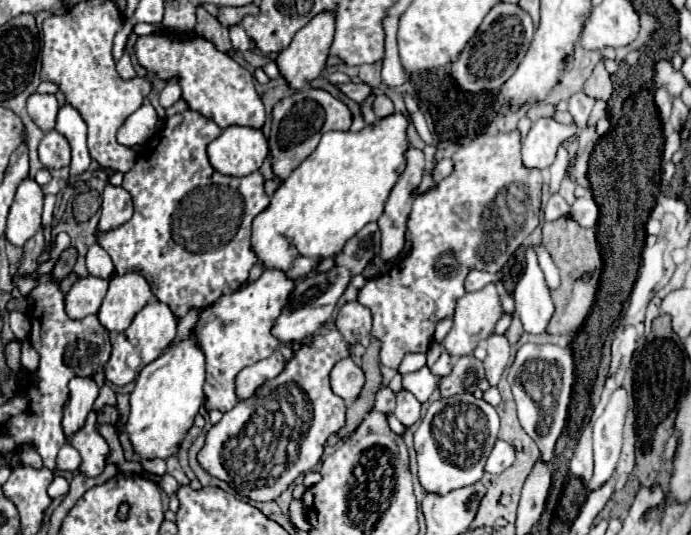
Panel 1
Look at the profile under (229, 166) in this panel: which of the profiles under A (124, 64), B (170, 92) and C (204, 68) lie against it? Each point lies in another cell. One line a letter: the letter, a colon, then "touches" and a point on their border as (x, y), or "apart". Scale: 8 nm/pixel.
A: apart
B: apart
C: touches (241, 125)

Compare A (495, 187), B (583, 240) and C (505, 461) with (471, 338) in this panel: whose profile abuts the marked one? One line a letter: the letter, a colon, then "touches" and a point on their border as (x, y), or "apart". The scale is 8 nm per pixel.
A: touches (455, 306)
B: apart
C: apart

